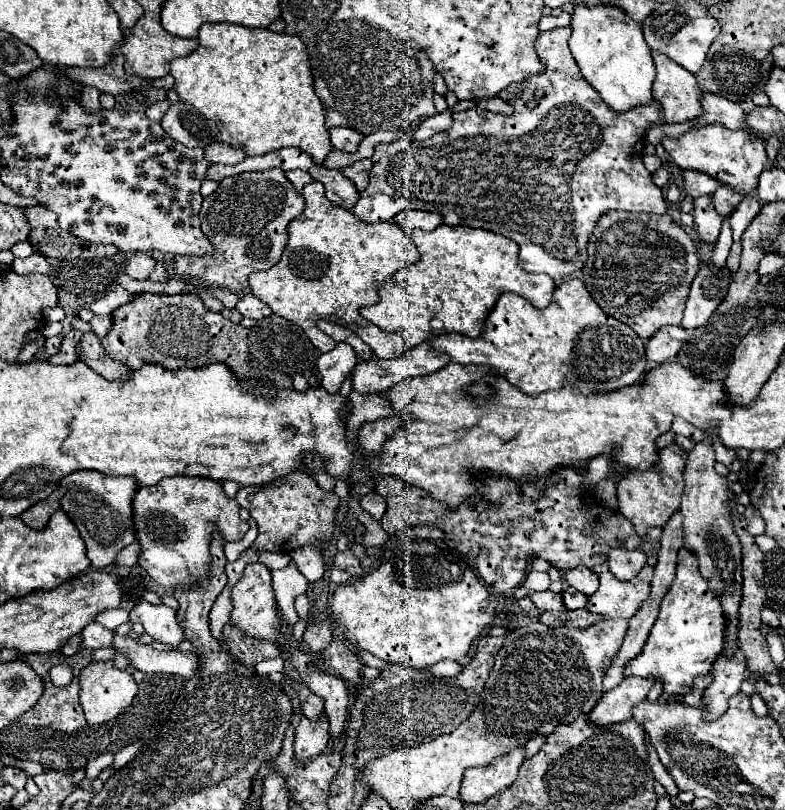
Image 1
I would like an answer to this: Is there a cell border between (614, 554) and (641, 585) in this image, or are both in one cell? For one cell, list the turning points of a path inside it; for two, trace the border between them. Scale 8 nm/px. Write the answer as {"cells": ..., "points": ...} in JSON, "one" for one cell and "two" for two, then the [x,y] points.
{"cells":"two","points":[[607,564],[611,573],[621,581],[634,579],[635,575],[638,575],[639,571],[646,564]]}

